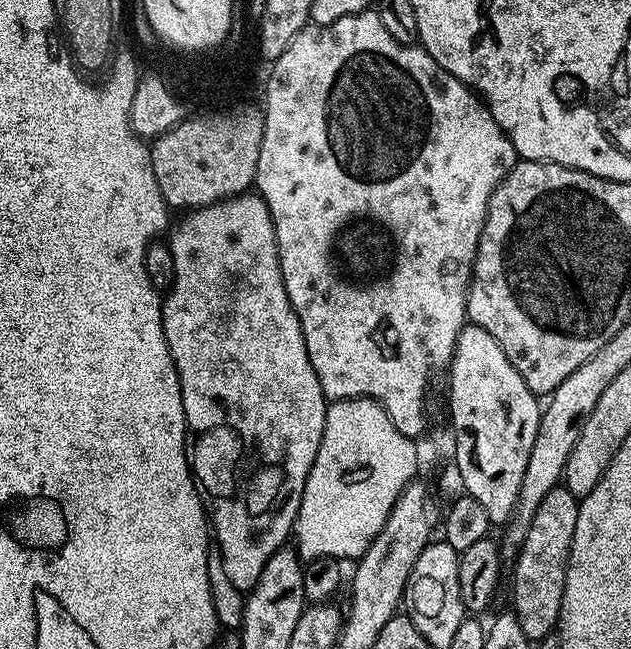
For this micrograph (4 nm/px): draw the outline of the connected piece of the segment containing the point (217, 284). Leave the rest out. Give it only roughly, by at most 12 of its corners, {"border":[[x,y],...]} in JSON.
{"border":[[259,194],[173,227],[162,326],[219,563],[329,401]]}

